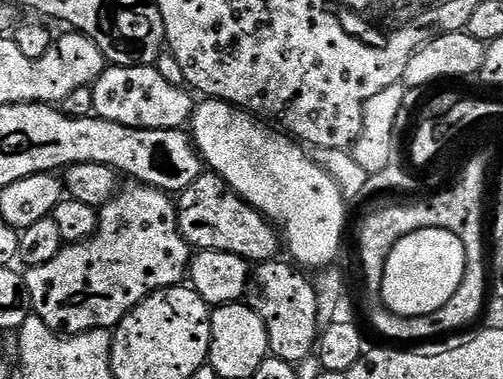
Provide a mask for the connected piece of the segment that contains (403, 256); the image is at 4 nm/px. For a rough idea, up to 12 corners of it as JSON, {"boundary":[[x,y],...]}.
{"boundary":[[408,232],[378,295],[399,316],[434,314],[462,286],[458,234]]}

